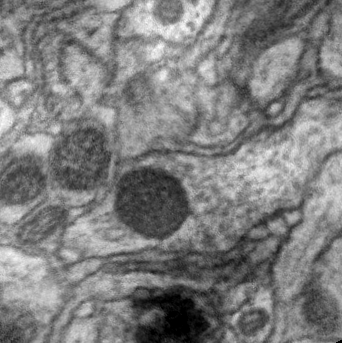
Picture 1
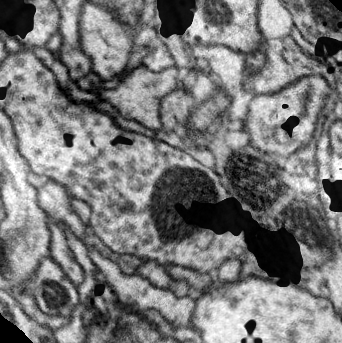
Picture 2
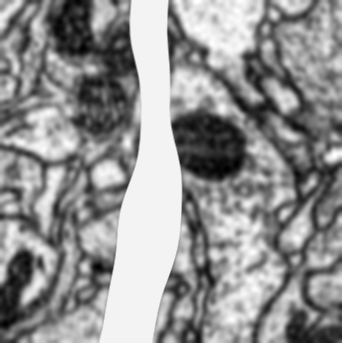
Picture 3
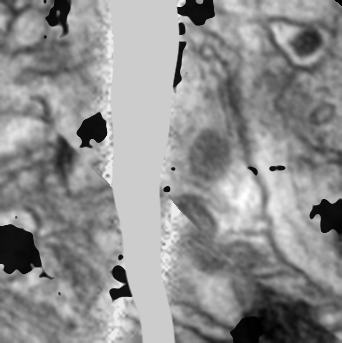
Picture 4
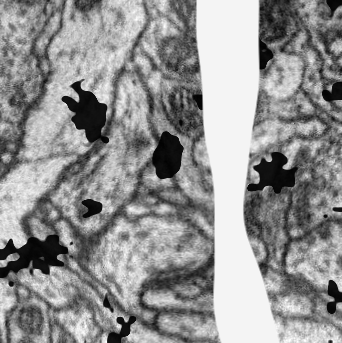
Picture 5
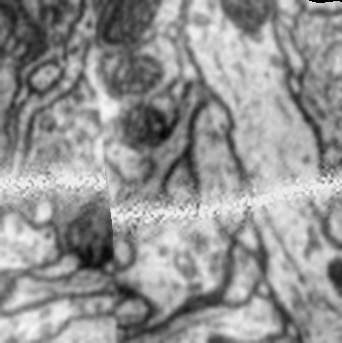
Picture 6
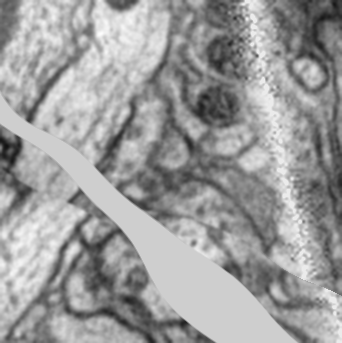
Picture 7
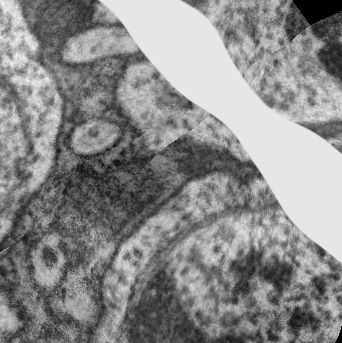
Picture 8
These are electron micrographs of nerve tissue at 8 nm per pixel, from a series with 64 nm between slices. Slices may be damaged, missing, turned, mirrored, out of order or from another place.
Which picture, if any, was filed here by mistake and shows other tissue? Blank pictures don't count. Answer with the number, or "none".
8

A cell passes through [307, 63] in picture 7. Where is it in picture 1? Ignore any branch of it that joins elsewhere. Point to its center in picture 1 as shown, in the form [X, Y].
[16, 91]

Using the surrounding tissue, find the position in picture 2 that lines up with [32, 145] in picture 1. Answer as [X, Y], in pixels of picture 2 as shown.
[307, 188]

